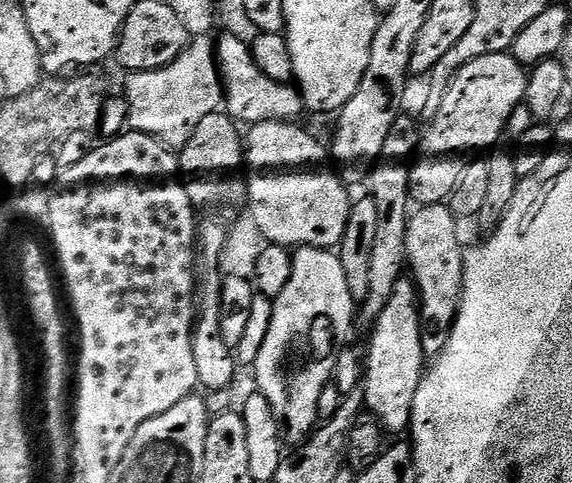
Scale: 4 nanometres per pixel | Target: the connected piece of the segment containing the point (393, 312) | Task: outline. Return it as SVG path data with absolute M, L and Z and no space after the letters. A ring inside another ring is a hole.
M402 276L396 283L392 299L388 299L388 307L380 311L372 332L370 350L364 353L364 405L387 434L405 434L410 427L412 403L428 361L422 352L422 303L409 276Z

